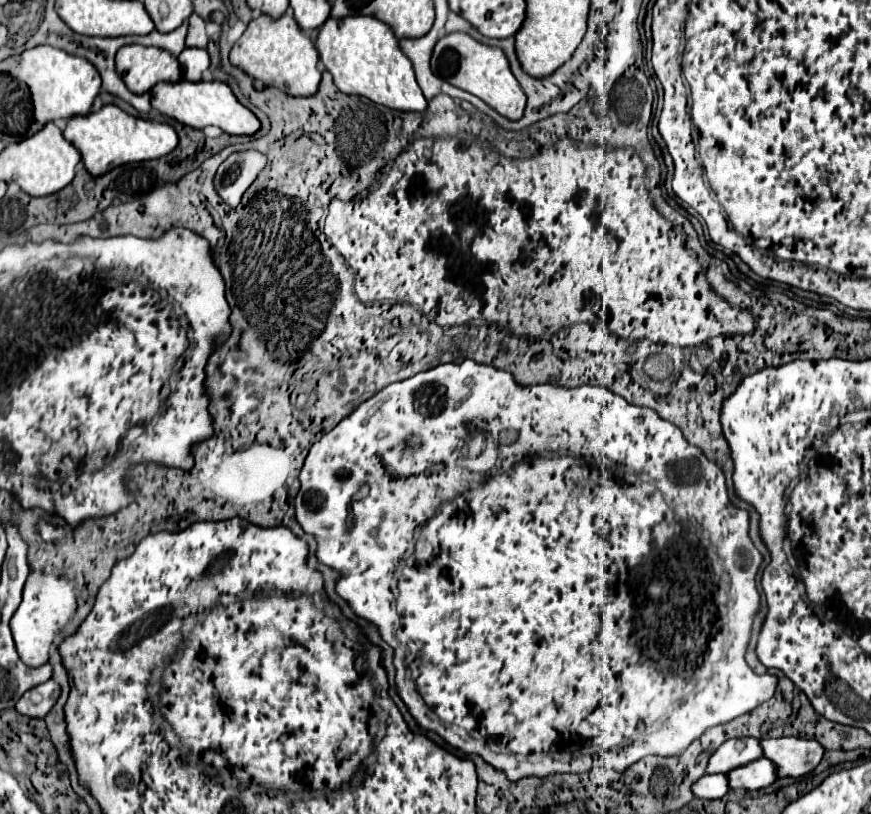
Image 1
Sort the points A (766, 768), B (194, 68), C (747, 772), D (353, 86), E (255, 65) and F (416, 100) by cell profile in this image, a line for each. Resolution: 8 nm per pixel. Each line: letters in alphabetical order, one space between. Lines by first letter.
A C
B
D F
E

